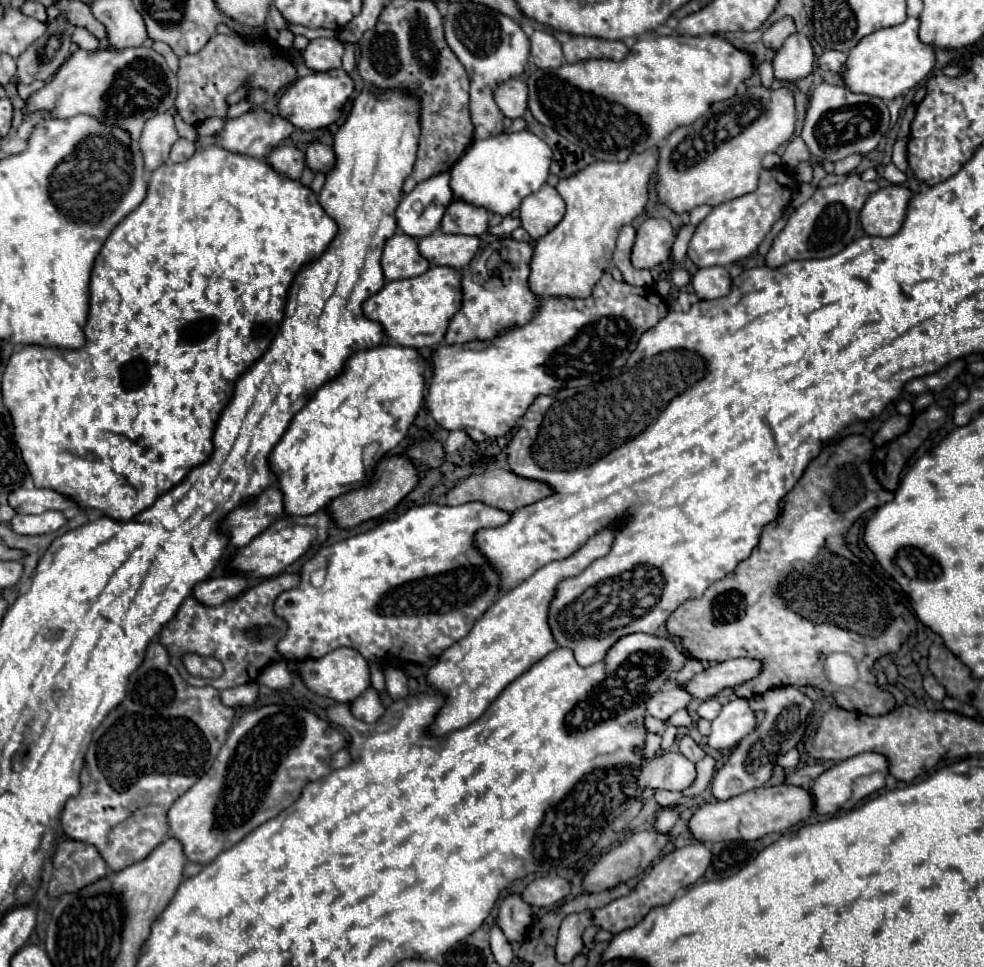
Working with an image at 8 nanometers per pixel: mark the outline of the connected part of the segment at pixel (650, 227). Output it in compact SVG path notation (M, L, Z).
M645 219L637 229L631 263L637 269L653 269L667 263L671 259L673 239L675 231L667 219Z

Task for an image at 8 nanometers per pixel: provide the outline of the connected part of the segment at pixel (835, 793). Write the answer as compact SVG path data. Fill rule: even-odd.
M861 753L847 761L841 761L829 767L823 775L819 775L811 783L811 793L815 797L813 811L817 815L829 815L839 809L853 809L861 799L879 791L885 785L887 777L889 777L889 765L887 765L887 759L879 753Z

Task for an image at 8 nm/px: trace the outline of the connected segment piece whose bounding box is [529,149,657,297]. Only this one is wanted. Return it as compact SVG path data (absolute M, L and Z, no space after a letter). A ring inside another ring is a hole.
M657 149L631 155L623 163L595 161L557 185L567 205L561 223L545 237L535 241L529 285L539 297L589 297L599 277L611 263L617 233L623 225L641 215L649 201L649 179L657 167Z

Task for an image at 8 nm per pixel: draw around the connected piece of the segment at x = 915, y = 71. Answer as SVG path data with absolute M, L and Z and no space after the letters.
M907 17L901 25L879 29L863 37L857 47L849 51L843 81L853 93L867 93L883 101L891 101L917 83L921 83L935 65L935 47L919 39L919 19Z

